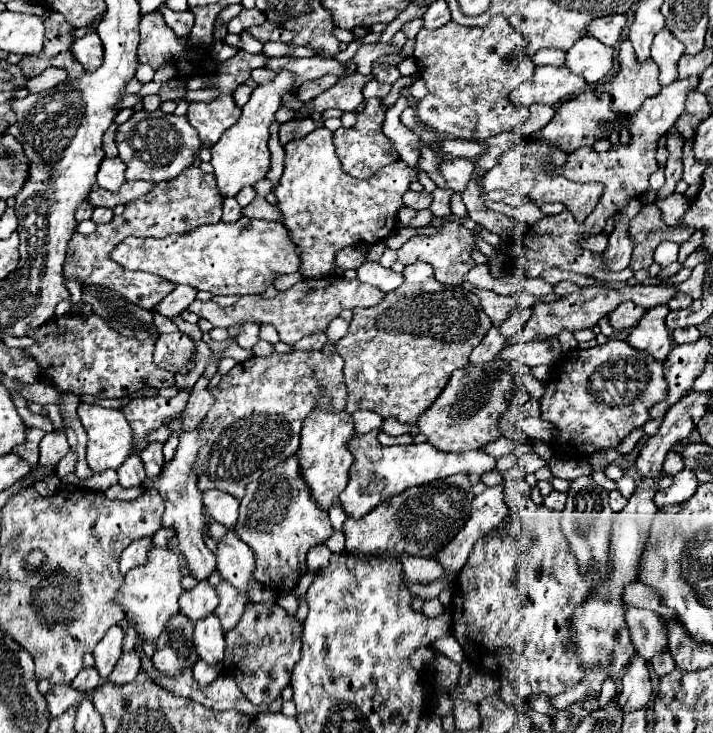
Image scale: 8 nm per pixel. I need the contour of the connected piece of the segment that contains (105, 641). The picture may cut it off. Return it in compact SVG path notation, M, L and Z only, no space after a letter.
M111 627L105 637L97 643L93 657L95 657L95 669L101 675L101 679L107 679L117 665L121 657L121 641L123 641L123 631L119 627Z

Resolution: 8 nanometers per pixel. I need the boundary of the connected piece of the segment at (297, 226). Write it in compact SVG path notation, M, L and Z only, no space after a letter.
M317 127L303 139L289 141L285 145L285 171L279 183L273 187L273 195L277 197L277 209L281 211L281 223L289 229L291 239L297 247L301 247L301 273L307 279L321 279L329 275L335 267L335 255L343 247L359 245L359 243L379 243L385 241L397 227L397 211L403 205L401 197L409 191L409 185L417 181L417 171L405 165L403 161L395 161L389 167L383 167L371 179L355 179L349 177L335 155L333 133L325 127Z

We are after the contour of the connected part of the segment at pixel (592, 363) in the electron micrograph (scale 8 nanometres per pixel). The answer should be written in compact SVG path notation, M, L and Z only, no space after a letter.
M609 339L605 345L597 345L597 347L593 347L593 349L577 349L577 351L571 351L571 353L567 353L567 355L563 355L557 365L551 367L551 375L549 375L549 379L547 379L545 393L543 393L543 397L541 397L541 417L543 417L545 421L553 423L553 427L557 429L555 439L553 439L553 451L555 451L555 443L557 443L557 455L561 455L561 457L579 457L579 455L587 457L587 455L591 455L591 453L595 453L595 451L603 451L603 449L607 449L607 447L617 447L633 429L641 427L641 425L647 421L647 411L649 411L649 407L653 407L655 403L663 401L665 395L667 395L667 383L665 383L665 377L663 377L663 363L655 361L655 359L649 357L645 351L637 351L637 349L629 347L625 341Z

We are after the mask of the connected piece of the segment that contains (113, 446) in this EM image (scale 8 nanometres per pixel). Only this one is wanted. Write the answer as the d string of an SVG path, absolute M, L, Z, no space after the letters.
M81 403L77 407L77 415L89 435L87 443L87 465L91 467L93 473L101 473L107 469L117 469L131 453L133 447L133 437L131 437L131 427L125 421L125 415L119 409L105 409L99 405L89 405Z

